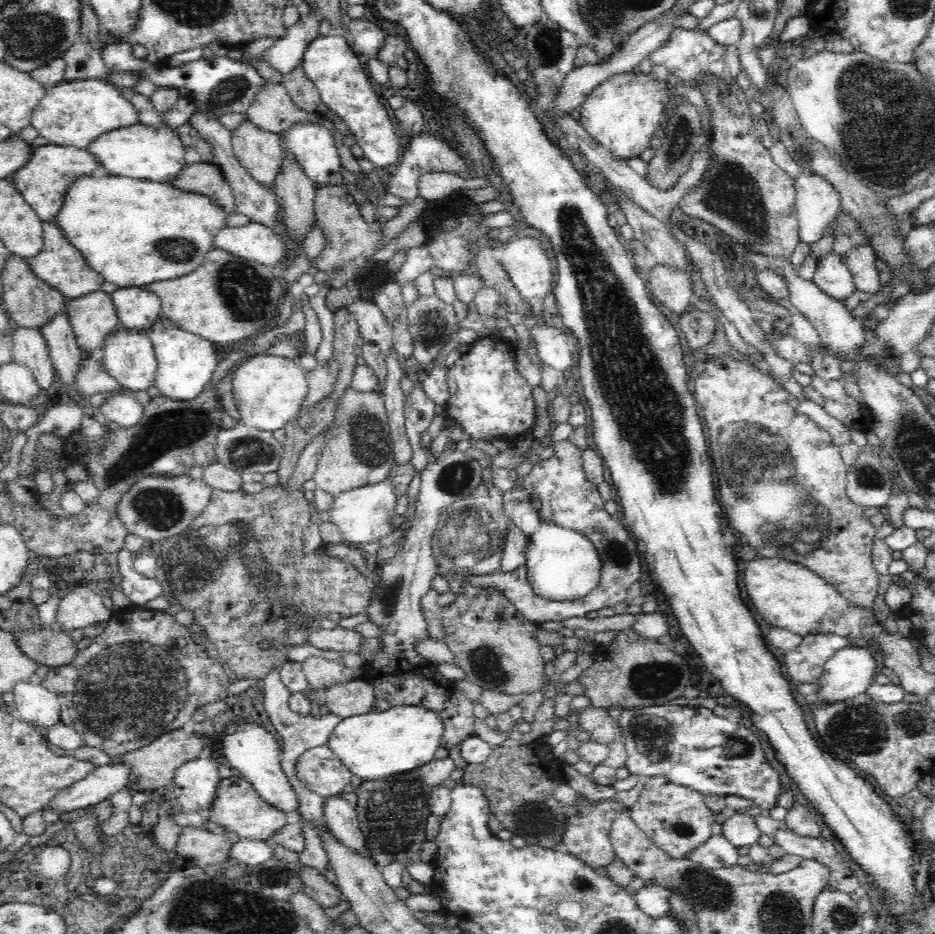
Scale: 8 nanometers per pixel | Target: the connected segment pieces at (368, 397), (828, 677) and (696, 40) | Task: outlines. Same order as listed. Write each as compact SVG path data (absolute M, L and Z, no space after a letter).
M350 385L335 400L335 412L331 423L323 428L326 442L313 480L317 489L334 497L342 491L358 489L380 483L390 475L394 462L393 433L389 430L389 417L382 395L374 392L356 391Z
M846 645L826 661L822 679L818 682L820 692L816 694L812 706L820 706L824 702L830 704L846 698L851 701L856 699L874 683L878 671L873 650Z
M676 27L666 42L654 50L649 56L652 64L667 68L671 84L675 90L680 91L681 82L688 84L689 91L698 91L702 84L718 81L720 83L733 84L741 69L741 62L738 56L738 49L734 45L724 46L712 41L708 31L698 31L698 29L686 29L686 27Z

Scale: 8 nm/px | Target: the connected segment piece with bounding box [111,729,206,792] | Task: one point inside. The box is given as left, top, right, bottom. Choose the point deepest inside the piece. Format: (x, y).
(152, 767)

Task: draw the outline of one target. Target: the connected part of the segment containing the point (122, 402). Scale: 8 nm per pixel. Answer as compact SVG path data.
M112 395L99 404L106 421L117 428L134 426L142 418L144 406L132 395Z

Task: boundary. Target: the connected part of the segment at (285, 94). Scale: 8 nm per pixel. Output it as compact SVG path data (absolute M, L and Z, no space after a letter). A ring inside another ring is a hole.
M283 83L266 84L247 108L247 119L268 132L282 134L293 124L314 122L332 127L333 122L298 108Z

